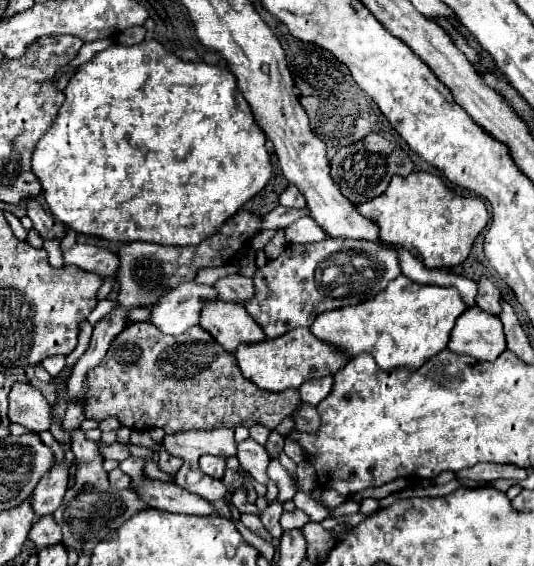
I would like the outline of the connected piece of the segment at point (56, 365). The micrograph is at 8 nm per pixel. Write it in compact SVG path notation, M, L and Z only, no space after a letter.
M53 355L53 357L47 357L43 363L41 363L51 377L55 377L63 367L65 367L65 355Z

